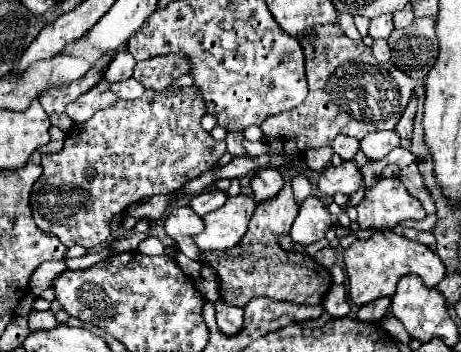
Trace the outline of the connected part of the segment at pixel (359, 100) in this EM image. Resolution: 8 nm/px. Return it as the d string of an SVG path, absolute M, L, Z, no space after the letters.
M338 22L326 24L314 30L314 36L300 36L298 38L304 58L306 58L306 78L310 96L290 112L280 112L266 118L260 126L264 132L264 142L268 144L268 152L262 156L234 156L226 166L214 166L206 170L202 176L186 182L184 188L172 192L172 200L182 200L186 196L200 194L214 180L220 178L242 178L252 176L258 168L284 168L302 166L306 160L308 150L330 146L334 136L346 134L362 140L370 132L378 130L394 130L398 124L412 92L420 86L418 80L400 72L392 62L378 62L370 48L362 42L350 40Z

